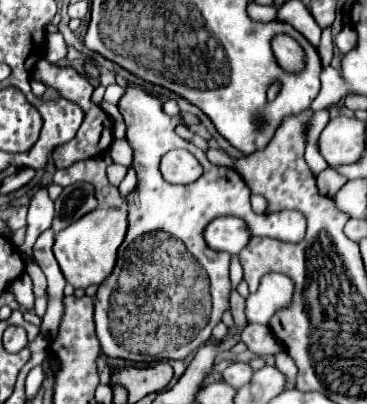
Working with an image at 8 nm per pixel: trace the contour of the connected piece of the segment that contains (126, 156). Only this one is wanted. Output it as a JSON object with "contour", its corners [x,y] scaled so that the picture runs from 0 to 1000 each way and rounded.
{"contour":[[[313,344],[302,354],[302,394],[313,403],[330,403],[341,413],[357,413],[362,403],[362,374],[357,374],[357,359],[341,349],[341,344]]]}

